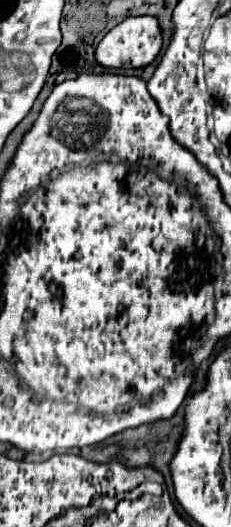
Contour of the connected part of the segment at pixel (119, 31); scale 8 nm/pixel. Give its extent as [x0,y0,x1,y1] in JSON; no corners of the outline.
[94,17,162,69]

